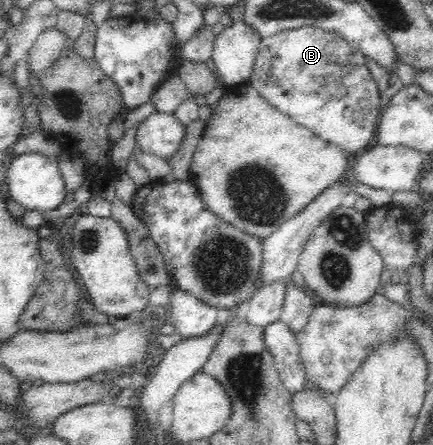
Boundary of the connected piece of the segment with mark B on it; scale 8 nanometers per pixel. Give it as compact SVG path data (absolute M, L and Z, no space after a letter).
M300 26L261 40L248 83L280 113L292 117L324 141L340 146L351 156L372 141L381 113L381 92L366 67L366 59L360 49L352 48L334 32L316 26Z

